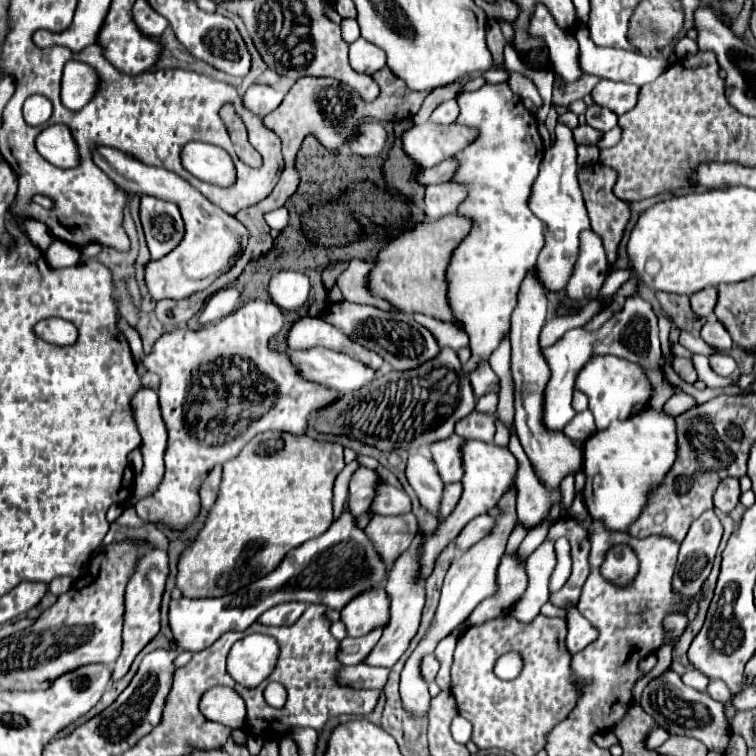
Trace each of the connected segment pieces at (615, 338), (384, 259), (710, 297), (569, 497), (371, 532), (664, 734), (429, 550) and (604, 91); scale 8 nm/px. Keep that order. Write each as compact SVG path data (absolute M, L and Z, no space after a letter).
M640 296L626 298L624 308L620 314L616 314L612 320L608 320L600 330L586 332L582 328L574 328L566 332L554 346L541 349L552 376L544 390L544 402L542 402L542 424L550 432L562 432L566 422L574 416L574 410L570 406L572 402L572 390L574 390L574 374L584 366L584 362L594 354L614 354L618 358L624 358L632 364L642 366L650 382L656 382L656 392L652 394L648 406L654 410L660 410L664 402L678 390L676 384L672 384L666 376L662 376L662 350L658 340L658 318L652 312L652 306L644 302Z
M456 214L438 218L434 222L420 222L412 230L388 238L380 248L374 268L368 274L368 290L372 296L390 302L396 312L426 314L436 320L452 322L450 308L446 306L446 282L444 268L450 258L450 250L466 236L470 222L456 218Z
M706 288L700 290L698 294L690 296L690 308L698 314L698 316L708 316L714 310L714 302L716 302L716 288Z
M573 474L566 476L561 484L560 484L560 490L562 494L562 502L561 506L563 507L564 510L567 510L576 495L576 490L575 490L575 479Z
M414 514L374 516L364 532L374 544L374 550L384 560L384 564L392 568L396 558L412 544L418 532L418 522Z
M658 726L658 728L654 728L654 730L650 732L650 738L648 738L646 746L650 746L650 748L658 748L658 746L662 746L668 738L670 738L670 732L664 730L662 726Z
M468 440L462 444L460 448L462 452L462 468L464 468L464 476L462 476L462 486L464 492L460 496L460 502L456 504L454 512L450 516L446 516L436 530L432 532L430 538L426 538L422 542L422 554L420 554L420 570L418 570L418 578L428 578L434 570L434 564L438 560L438 556L442 554L442 550L460 534L460 530L476 516L486 514L490 508L496 506L498 496L502 496L508 486L514 482L516 478L516 470L518 470L518 462L512 456L512 452L508 448L500 448L496 444L486 444L486 442L478 442L478 440Z
M600 80L594 90L592 90L592 100L598 106L604 106L612 110L614 114L626 114L626 110L634 108L636 96L638 96L638 86L634 84L622 84L622 82L610 82L610 80Z

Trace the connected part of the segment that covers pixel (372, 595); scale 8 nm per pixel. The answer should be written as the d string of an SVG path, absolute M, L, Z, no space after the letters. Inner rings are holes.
M374 586L360 592L340 610L340 616L340 620L346 624L348 636L362 636L374 626L388 624L390 602L386 590L382 586Z

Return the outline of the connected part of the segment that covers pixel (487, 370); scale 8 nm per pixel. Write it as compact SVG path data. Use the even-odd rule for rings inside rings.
M478 362L478 369L470 372L470 382L472 382L476 398L480 398L488 392L500 390L500 378L496 376L488 362Z

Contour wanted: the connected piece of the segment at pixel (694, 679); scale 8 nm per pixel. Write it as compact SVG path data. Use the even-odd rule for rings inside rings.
M690 670L690 672L686 672L686 674L682 674L680 676L682 678L682 682L686 682L686 686L692 686L694 690L706 690L706 686L708 686L708 678L702 674L702 672L698 672L698 670Z

